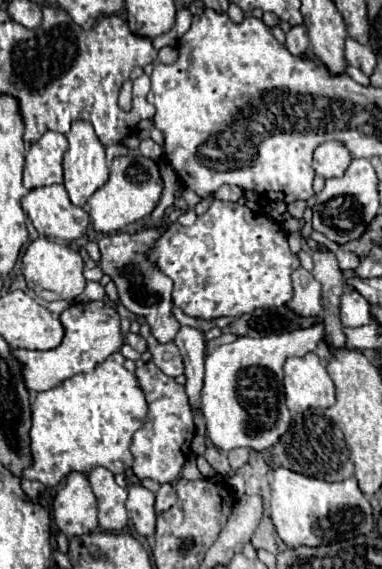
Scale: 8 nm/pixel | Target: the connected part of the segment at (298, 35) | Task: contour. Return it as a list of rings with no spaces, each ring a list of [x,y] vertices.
[[[305,24],[291,26],[291,30],[287,32],[285,46],[287,46],[287,50],[289,50],[291,54],[295,54],[295,56],[303,56],[305,48],[309,46],[309,38],[307,38],[307,28],[305,28]]]

